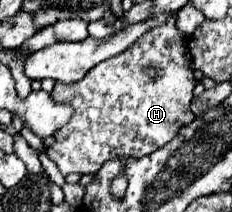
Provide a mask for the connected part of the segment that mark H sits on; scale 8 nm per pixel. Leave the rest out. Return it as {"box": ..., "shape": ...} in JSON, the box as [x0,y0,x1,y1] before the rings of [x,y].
{"box":[46,18,196,176],"shape":[[[170,18],[166,24],[146,32],[146,36],[140,36],[122,54],[96,64],[82,80],[74,84],[56,82],[50,94],[52,100],[58,104],[70,104],[74,108],[74,116],[66,128],[58,128],[58,132],[54,132],[56,142],[46,150],[46,154],[52,162],[56,162],[64,176],[70,172],[94,174],[110,158],[140,158],[152,154],[154,150],[162,148],[162,144],[170,142],[180,126],[186,126],[196,118],[190,110],[194,86],[196,80],[188,66],[184,36],[176,30],[174,18]]]}

